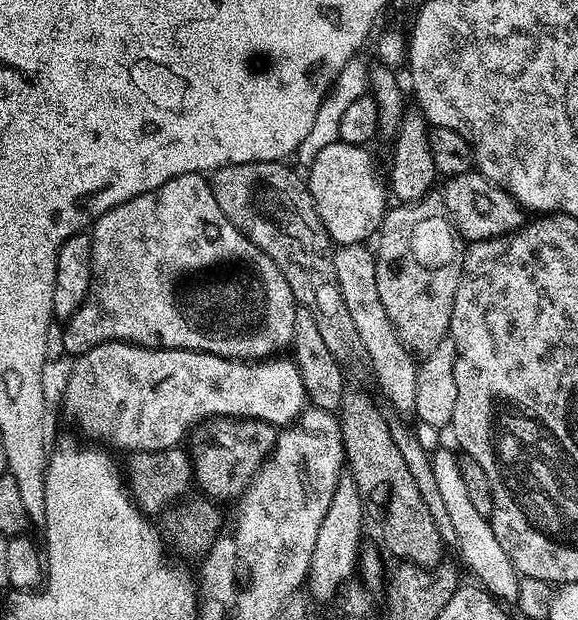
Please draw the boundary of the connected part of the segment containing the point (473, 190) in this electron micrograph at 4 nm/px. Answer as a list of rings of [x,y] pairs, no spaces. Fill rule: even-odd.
[[[474,169],[467,173],[450,175],[444,183],[445,188],[440,188],[439,191],[441,200],[445,203],[447,213],[461,238],[469,243],[509,235],[512,231],[519,231],[525,226],[526,212],[500,185],[483,177],[480,171]]]

